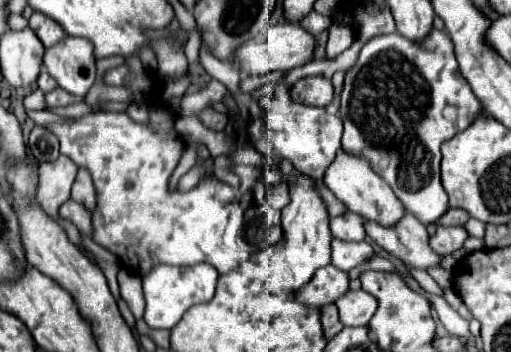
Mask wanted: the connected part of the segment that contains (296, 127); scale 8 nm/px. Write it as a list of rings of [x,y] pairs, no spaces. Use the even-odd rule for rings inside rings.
[[[286,84],[276,86],[272,102],[268,104],[268,108],[262,110],[262,120],[266,128],[266,138],[274,146],[274,156],[270,156],[270,162],[276,168],[284,158],[290,160],[292,166],[296,166],[296,172],[310,174],[312,178],[322,178],[324,170],[330,166],[336,152],[340,150],[342,120],[338,116],[330,116],[322,108],[312,108],[294,102],[290,96],[290,86]]]

